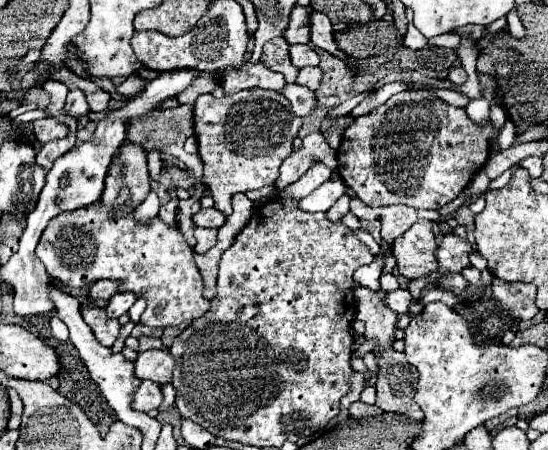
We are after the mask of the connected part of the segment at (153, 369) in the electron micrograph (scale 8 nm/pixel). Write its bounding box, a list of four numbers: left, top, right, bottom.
[135,350,173,384]

